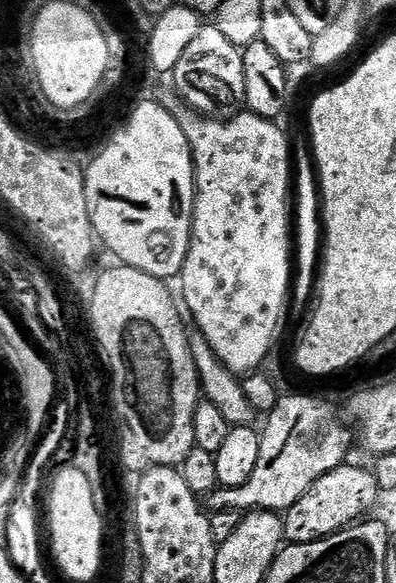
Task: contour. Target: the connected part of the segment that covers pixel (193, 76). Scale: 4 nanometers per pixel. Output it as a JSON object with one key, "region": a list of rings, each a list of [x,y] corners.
{"region":[[[213,24],[200,25],[197,37],[185,48],[173,71],[174,93],[191,109],[206,118],[235,118],[245,110],[245,80],[248,63],[243,62],[244,51]]]}

